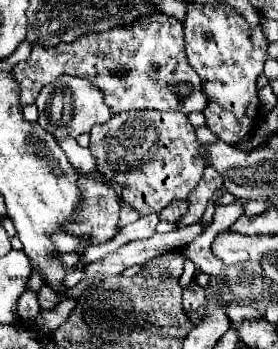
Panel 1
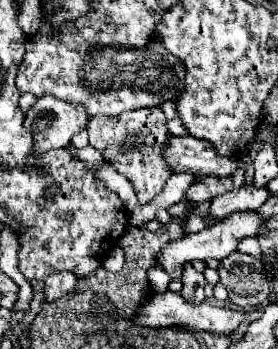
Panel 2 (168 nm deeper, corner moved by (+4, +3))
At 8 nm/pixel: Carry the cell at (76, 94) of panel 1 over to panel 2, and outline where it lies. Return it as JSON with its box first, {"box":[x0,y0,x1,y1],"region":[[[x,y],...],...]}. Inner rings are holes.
{"box":[24,94,88,154],"region":[[[44,94],[28,110],[24,126],[34,136],[36,154],[44,154],[54,148],[64,148],[70,138],[88,126],[88,112],[82,104],[60,100],[52,94]]]}

